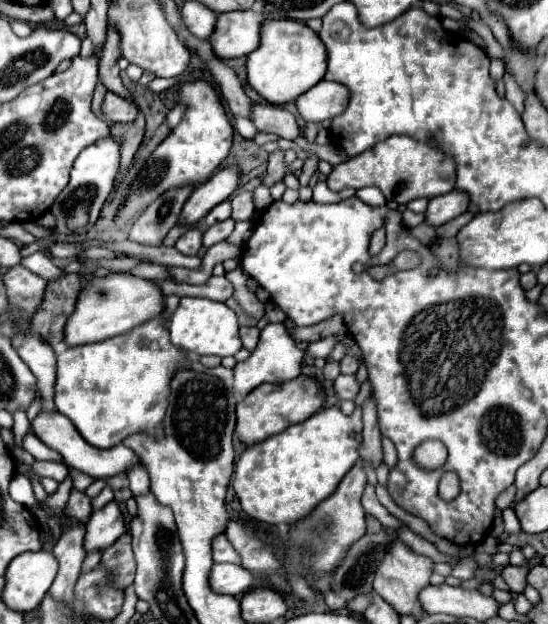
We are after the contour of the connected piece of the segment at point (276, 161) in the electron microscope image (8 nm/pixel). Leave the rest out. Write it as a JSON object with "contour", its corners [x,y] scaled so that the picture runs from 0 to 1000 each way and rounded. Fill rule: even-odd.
{"contour":[[[502,240],[498,247],[491,247],[491,266],[487,266],[487,282],[484,282],[480,295],[498,298],[498,295],[509,292],[520,279],[538,276],[538,272],[546,272],[549,266],[553,266],[553,256],[546,256],[546,253],[542,253],[535,263],[520,263],[516,244],[513,244],[513,240]],[[542,260],[546,260],[546,263],[542,263]]]}

